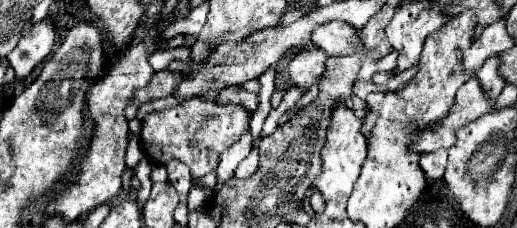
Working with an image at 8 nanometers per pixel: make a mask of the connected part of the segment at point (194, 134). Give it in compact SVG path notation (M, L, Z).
M225 88L225 92L219 94L217 104L203 98L191 98L175 108L151 112L143 118L143 128L141 128L143 152L155 164L167 164L169 160L177 158L189 166L193 178L203 178L205 174L217 168L221 152L233 146L249 130L249 112L243 106L255 110L257 94L247 94L247 92L237 94L237 88Z

